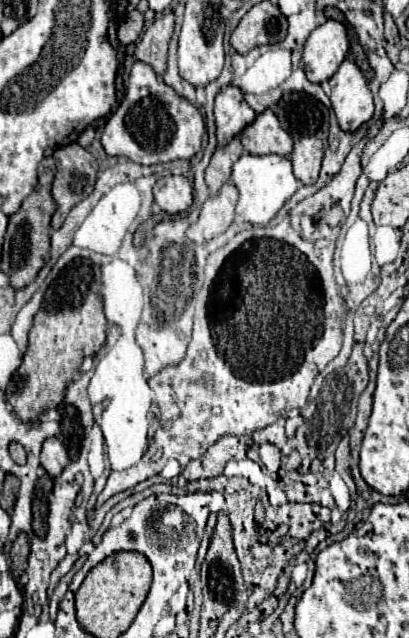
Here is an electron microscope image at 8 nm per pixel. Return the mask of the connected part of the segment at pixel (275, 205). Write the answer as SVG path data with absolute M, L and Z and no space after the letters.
M244 152L240 160L234 164L232 182L240 192L236 214L252 226L266 226L300 186L300 182L292 174L292 164L288 158L276 154L252 156L248 152Z

